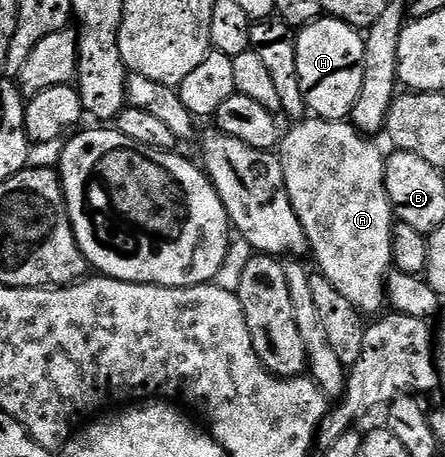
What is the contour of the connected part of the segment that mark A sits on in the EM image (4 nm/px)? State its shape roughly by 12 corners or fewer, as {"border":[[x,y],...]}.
{"border":[[353,123],[280,140],[317,271],[359,312],[387,307],[386,156]]}

